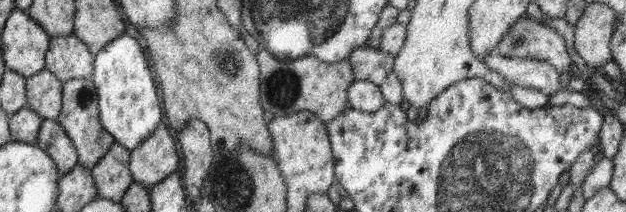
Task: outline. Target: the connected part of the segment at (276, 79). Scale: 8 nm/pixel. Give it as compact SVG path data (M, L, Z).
M263 49L256 58L260 67L260 104L264 111L271 111L275 118L311 111L319 120L327 123L349 108L347 88L356 78L348 59L328 64L315 56L303 56L283 62Z

